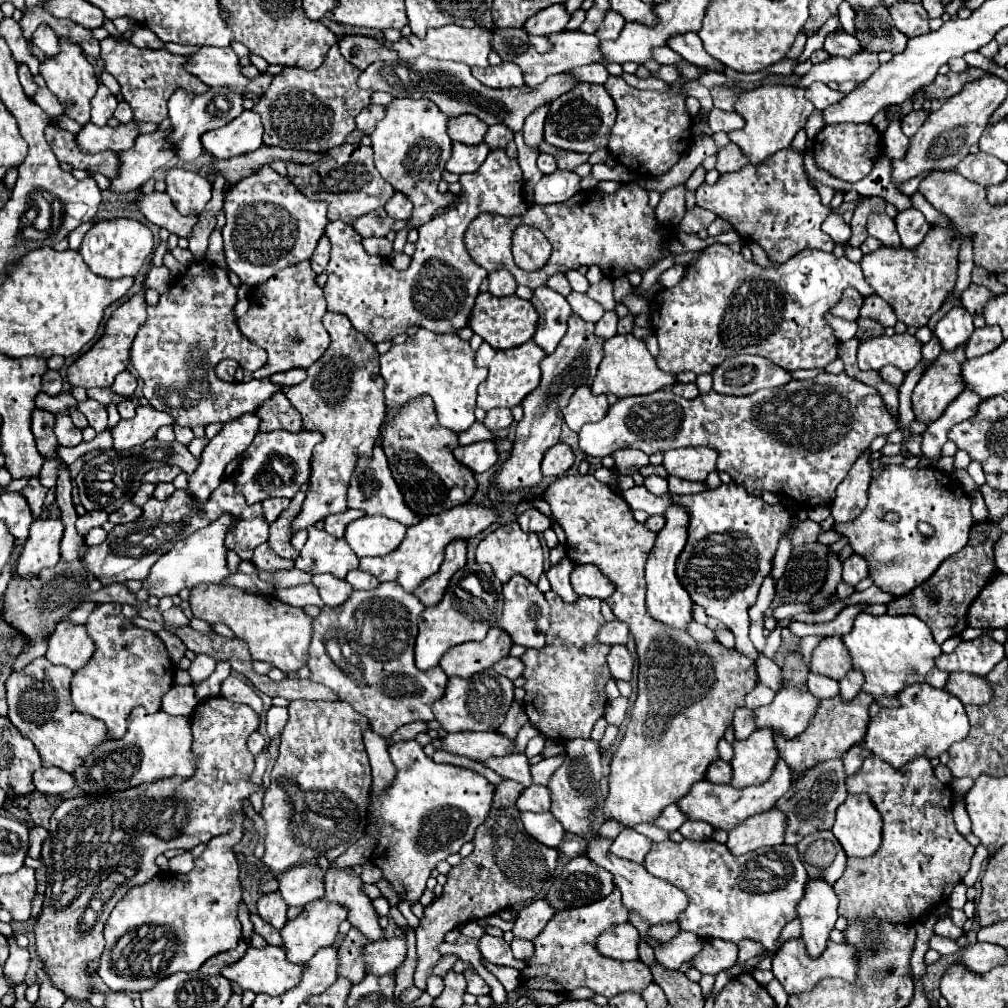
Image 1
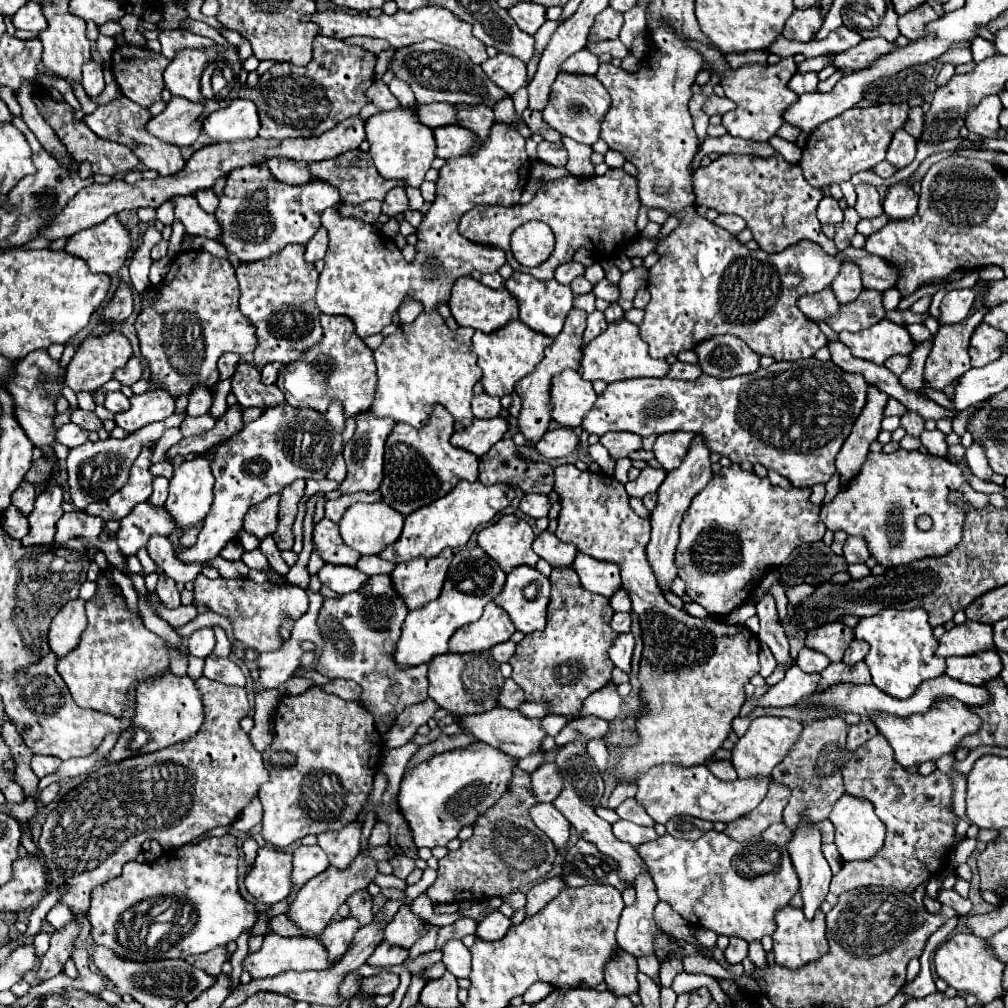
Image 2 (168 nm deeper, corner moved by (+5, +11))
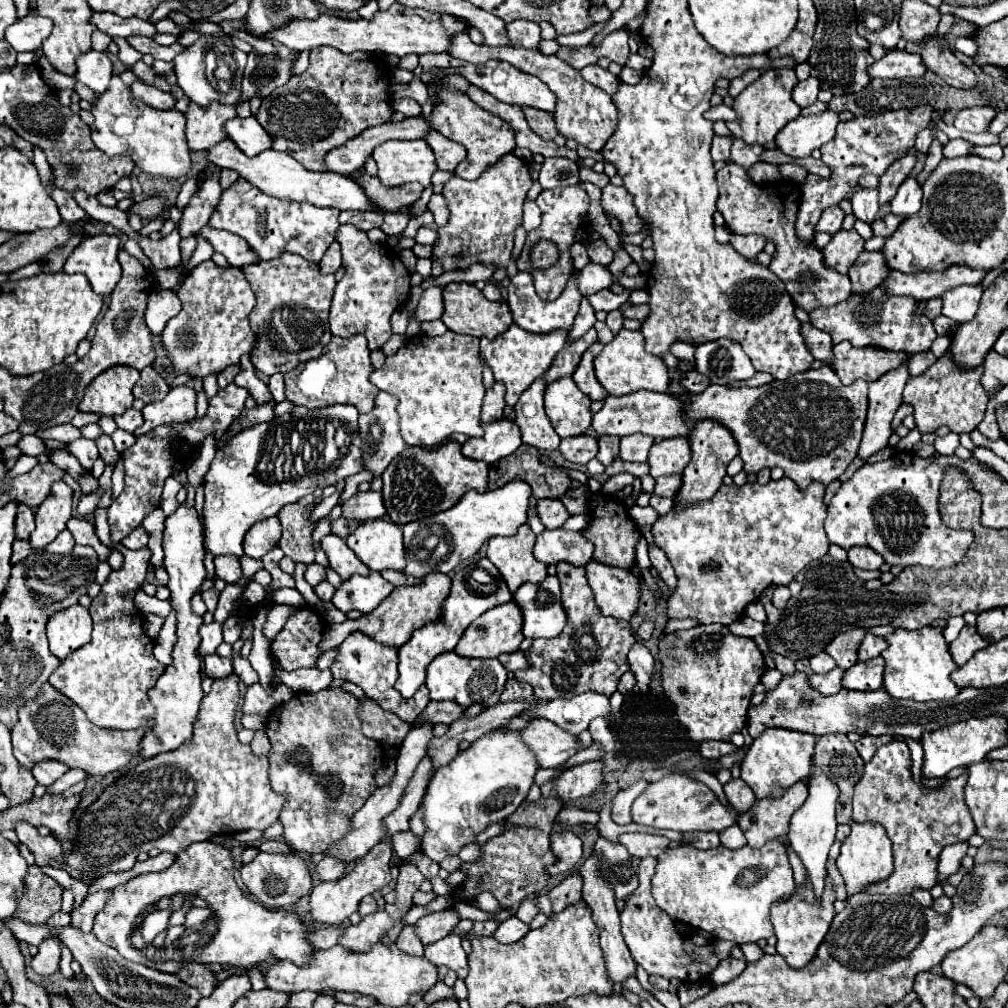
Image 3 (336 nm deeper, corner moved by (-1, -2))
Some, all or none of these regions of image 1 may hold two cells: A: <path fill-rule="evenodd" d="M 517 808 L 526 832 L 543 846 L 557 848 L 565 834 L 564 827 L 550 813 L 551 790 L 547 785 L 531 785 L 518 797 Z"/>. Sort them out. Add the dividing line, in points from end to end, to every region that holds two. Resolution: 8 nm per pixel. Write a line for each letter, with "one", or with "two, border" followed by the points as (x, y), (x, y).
A: two, border (549, 811), (523, 811), (521, 813)

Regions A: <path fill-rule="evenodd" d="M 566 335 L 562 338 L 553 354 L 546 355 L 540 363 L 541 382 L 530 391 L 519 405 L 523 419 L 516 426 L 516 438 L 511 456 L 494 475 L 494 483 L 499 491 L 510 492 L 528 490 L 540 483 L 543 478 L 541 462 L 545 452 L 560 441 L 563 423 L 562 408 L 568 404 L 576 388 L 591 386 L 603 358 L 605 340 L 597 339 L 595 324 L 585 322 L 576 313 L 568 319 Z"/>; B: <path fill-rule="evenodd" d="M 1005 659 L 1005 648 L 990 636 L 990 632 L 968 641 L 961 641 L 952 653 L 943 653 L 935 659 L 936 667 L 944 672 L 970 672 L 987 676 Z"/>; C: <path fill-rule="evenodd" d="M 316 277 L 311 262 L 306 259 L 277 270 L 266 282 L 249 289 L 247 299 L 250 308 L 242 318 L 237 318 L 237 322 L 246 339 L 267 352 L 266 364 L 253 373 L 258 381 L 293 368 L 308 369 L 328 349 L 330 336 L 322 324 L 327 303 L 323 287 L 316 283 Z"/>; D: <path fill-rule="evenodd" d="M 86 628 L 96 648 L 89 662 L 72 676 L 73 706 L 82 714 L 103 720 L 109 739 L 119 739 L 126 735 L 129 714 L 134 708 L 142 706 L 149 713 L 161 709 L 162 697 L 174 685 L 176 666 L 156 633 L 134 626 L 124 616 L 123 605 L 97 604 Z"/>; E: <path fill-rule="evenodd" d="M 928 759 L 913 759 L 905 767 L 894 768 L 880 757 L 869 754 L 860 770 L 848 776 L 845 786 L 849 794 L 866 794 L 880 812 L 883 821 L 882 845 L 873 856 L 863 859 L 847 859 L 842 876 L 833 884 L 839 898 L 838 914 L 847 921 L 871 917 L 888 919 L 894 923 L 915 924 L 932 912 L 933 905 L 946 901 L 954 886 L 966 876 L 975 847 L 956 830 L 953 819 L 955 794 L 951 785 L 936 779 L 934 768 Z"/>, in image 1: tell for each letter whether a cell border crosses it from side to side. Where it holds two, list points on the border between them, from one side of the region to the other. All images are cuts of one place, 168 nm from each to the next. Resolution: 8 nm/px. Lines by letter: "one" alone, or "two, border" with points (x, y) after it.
A: one
B: one
C: one
D: one
E: one

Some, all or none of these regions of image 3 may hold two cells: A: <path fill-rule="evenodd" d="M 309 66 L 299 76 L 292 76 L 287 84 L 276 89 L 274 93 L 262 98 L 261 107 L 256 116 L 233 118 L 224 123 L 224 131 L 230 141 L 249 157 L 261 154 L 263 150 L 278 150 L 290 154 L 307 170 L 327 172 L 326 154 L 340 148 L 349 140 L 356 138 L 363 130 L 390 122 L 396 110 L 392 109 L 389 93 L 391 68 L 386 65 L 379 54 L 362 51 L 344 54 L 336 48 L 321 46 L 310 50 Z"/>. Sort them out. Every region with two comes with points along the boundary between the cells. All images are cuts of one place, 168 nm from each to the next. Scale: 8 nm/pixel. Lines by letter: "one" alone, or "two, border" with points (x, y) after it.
A: two, border (256, 116), (258, 123), (270, 136), (272, 147)

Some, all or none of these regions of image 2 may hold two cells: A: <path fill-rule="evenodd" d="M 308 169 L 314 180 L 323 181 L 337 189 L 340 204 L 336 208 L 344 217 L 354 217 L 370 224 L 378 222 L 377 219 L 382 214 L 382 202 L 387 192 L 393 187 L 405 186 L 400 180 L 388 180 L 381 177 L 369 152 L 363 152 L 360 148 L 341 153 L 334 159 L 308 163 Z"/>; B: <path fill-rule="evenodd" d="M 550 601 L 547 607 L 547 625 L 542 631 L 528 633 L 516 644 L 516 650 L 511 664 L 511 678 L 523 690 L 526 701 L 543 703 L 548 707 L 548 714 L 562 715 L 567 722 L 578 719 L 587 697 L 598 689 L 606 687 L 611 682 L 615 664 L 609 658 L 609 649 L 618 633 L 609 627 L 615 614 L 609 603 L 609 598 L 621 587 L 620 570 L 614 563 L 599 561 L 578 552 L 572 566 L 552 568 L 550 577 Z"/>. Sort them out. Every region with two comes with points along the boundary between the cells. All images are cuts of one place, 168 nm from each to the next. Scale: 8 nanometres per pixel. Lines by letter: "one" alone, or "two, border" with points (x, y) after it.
A: two, border (382, 201), (370, 199), (354, 205), (340, 204)
B: two, border (572, 566), (580, 584), (584, 588), (608, 598)

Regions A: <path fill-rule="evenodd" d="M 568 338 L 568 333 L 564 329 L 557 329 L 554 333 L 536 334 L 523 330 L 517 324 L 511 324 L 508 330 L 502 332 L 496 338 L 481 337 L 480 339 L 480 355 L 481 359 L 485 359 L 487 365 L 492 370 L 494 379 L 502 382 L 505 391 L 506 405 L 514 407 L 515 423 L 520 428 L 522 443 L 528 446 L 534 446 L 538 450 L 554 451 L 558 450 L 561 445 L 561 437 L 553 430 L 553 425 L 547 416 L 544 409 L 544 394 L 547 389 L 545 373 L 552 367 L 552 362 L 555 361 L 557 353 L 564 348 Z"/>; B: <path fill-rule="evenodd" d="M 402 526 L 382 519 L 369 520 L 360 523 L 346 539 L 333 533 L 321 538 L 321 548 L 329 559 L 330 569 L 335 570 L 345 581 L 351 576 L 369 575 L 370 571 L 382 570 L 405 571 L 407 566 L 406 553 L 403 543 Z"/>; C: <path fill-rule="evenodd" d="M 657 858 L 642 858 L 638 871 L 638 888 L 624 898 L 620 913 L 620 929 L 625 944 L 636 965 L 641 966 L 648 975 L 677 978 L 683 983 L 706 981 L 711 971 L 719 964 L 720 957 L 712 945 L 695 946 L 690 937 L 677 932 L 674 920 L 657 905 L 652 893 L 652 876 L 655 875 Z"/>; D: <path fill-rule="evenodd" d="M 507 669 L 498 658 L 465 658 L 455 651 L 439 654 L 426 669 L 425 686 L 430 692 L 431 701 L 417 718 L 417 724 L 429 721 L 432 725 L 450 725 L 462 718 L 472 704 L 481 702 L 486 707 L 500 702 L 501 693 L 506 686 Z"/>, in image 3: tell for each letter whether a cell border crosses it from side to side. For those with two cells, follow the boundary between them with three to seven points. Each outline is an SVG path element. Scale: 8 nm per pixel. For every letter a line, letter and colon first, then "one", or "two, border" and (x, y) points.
A: two, border (544, 373), (526, 389), (514, 406)
B: two, border (346, 539), (351, 551), (370, 570)
C: one
D: two, border (431, 700), (454, 700), (467, 707)

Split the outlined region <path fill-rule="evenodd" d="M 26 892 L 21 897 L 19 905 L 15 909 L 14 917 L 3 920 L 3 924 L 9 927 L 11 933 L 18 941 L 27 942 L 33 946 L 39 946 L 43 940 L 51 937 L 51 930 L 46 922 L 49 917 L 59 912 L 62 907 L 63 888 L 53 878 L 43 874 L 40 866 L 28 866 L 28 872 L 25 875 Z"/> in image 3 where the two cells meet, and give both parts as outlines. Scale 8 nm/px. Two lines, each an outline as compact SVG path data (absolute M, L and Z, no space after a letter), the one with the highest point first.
M37 865L28 866L24 882L26 892L15 909L14 917L32 925L46 925L48 918L62 907L62 886L43 874Z
M11 917L3 920L3 924L9 927L11 933L18 941L27 942L33 946L39 946L43 940L51 937L51 930L47 925L32 925L28 922L22 922L21 919Z

